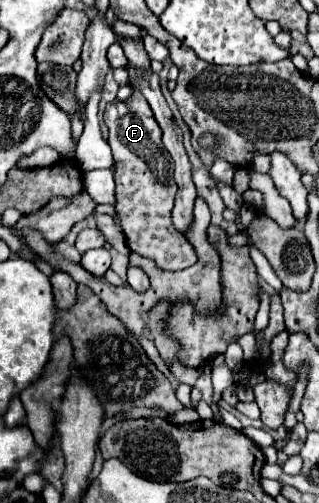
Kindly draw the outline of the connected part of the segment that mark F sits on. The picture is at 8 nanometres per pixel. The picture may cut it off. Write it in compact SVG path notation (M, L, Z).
M134 85L126 101L114 101L104 111L104 123L110 129L108 143L114 155L114 181L116 181L116 213L122 221L126 243L130 251L152 259L164 271L188 269L196 263L196 251L172 225L172 207L176 197L174 165L170 153L162 145L162 129L154 113Z

